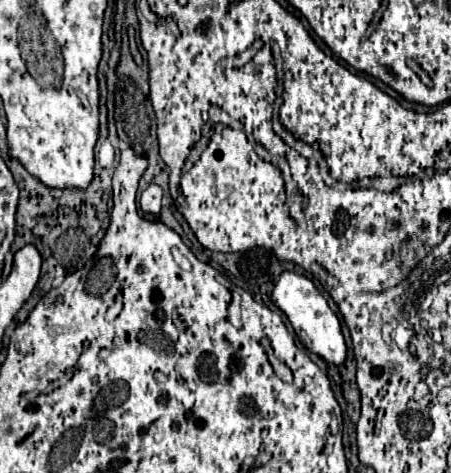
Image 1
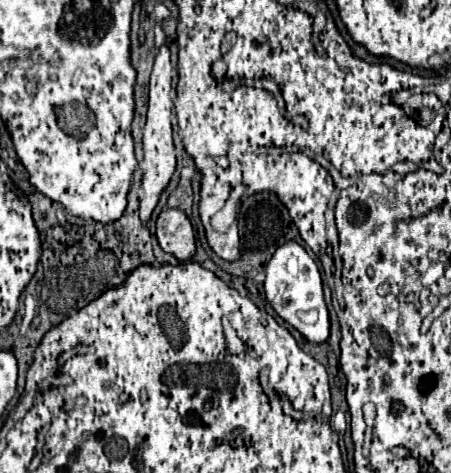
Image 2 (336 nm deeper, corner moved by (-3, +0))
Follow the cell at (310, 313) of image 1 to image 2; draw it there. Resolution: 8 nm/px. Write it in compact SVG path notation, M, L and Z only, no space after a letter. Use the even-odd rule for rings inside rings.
M288 242L280 246L272 260L266 266L266 300L276 310L276 314L286 320L290 326L294 326L300 334L306 336L312 344L322 344L330 338L330 316L324 302L322 292L322 278L316 262L310 258L310 254L296 242ZM302 318L302 320L300 320ZM306 318L314 318L310 324L306 324Z

